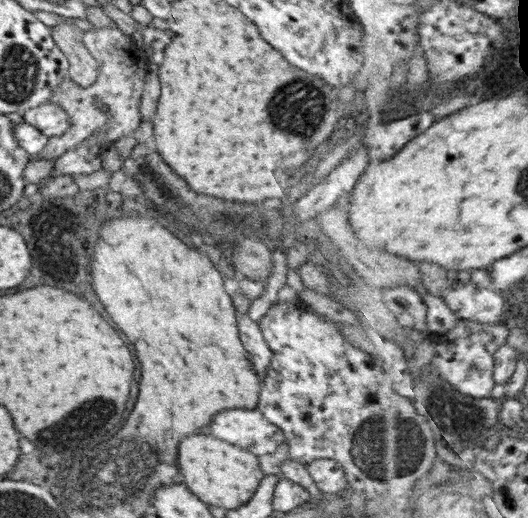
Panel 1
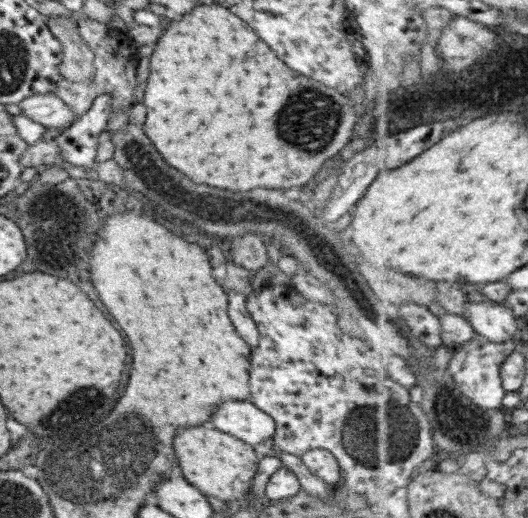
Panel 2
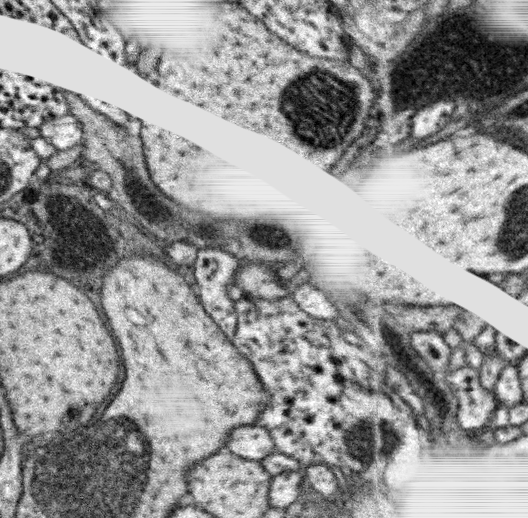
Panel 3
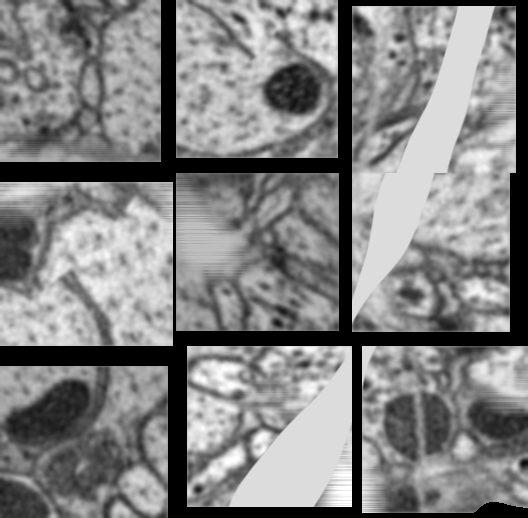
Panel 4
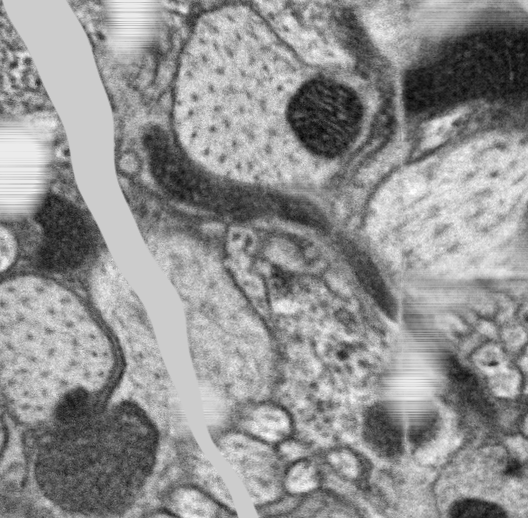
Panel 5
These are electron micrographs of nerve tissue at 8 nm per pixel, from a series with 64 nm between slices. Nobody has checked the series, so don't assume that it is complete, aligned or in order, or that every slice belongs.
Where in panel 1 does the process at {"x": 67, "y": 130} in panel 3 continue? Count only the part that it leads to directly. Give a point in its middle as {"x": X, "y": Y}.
{"x": 52, "y": 121}

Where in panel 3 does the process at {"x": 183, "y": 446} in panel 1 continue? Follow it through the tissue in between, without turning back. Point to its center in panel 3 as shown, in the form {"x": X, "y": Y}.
{"x": 234, "y": 490}

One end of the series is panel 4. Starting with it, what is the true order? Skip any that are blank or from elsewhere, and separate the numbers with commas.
4, 1, 2, 5, 3

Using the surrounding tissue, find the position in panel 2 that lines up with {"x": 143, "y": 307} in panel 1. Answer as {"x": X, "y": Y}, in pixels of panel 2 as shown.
{"x": 135, "y": 295}

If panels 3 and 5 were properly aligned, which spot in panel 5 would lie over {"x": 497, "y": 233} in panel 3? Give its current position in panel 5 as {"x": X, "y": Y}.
{"x": 508, "y": 243}

